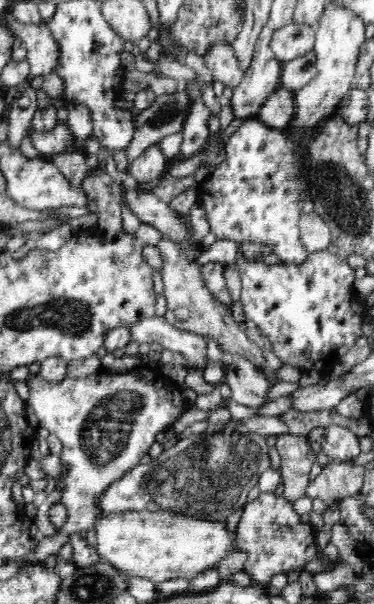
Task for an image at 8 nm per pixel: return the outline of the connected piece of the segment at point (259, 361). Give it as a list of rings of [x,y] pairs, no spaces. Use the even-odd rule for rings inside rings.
[[[163,235],[163,239],[156,245],[163,258],[163,267],[160,272],[164,280],[164,294],[167,301],[167,311],[165,319],[176,329],[184,330],[196,335],[208,335],[215,339],[222,352],[230,352],[234,355],[250,361],[259,370],[266,369],[270,386],[274,387],[277,380],[277,372],[266,365],[266,354],[262,353],[260,347],[248,340],[246,334],[240,329],[240,323],[232,317],[232,311],[220,300],[216,300],[212,293],[208,292],[204,277],[202,277],[202,267],[196,260],[189,262],[180,244],[174,243],[168,236]]]

